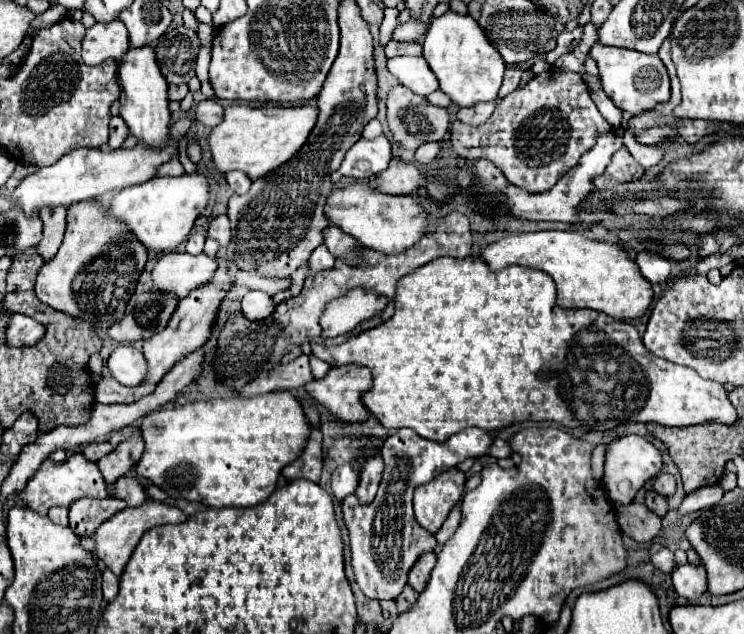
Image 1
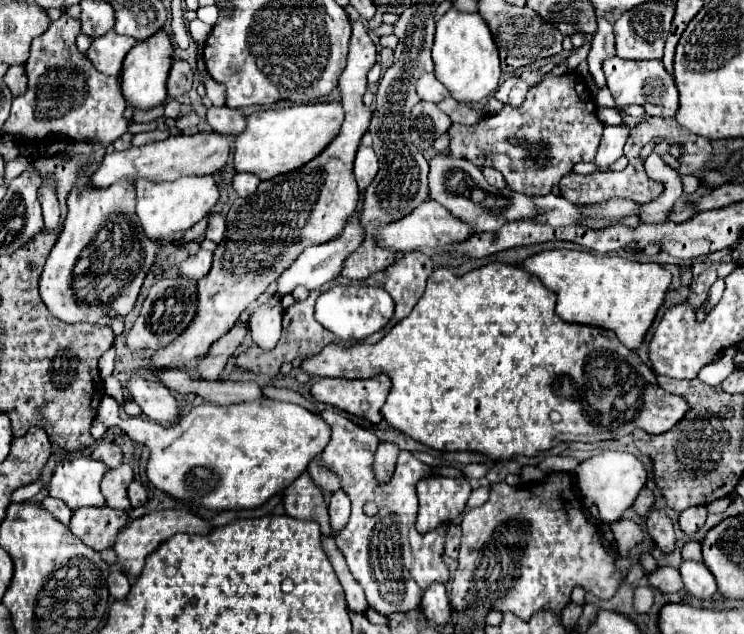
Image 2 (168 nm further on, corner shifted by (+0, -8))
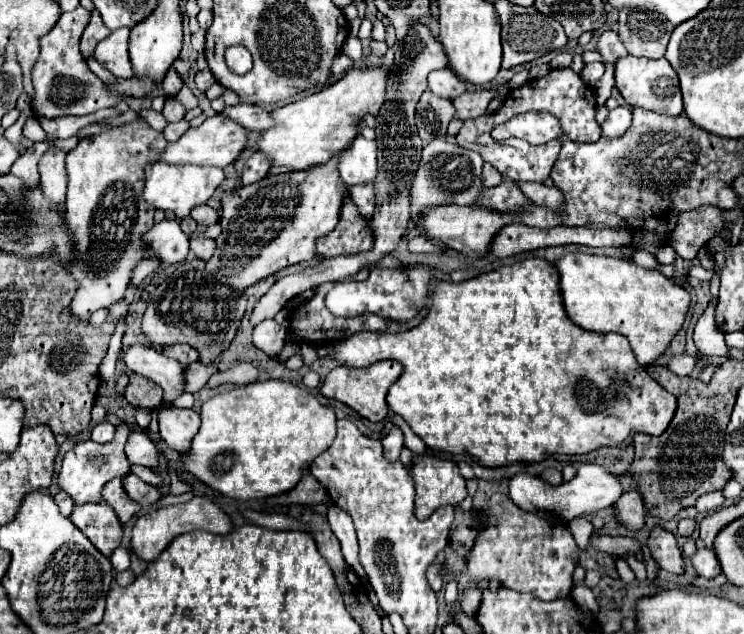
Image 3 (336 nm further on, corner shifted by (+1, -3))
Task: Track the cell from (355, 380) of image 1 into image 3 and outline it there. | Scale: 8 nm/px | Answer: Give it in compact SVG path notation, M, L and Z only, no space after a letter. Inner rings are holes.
M381 361L381 363L373 363L367 369L347 369L347 367L335 367L325 381L321 383L321 395L329 397L329 399L337 399L345 405L349 405L351 409L355 409L359 415L363 415L369 421L383 421L387 417L387 389L397 381L397 377L401 375L403 367L397 361Z

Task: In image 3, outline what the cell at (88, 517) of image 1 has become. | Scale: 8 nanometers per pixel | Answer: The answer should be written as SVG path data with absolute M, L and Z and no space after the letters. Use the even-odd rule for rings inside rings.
M105 501L75 507L71 521L105 557L109 557L113 549L121 545L121 521Z

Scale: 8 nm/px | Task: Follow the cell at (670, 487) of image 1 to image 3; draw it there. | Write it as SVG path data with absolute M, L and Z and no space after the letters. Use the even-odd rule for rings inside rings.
M627 491L615 503L617 517L629 529L641 529L645 523L645 507L639 491Z

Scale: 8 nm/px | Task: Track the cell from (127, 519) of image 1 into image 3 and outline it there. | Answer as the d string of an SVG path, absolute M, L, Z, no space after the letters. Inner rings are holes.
M193 497L187 503L181 505L169 505L169 507L161 507L157 511L149 511L147 515L141 515L135 525L133 525L133 533L131 533L131 549L135 551L135 555L143 561L153 561L159 557L159 553L169 545L169 541L173 541L177 535L189 533L189 531L209 531L209 533L217 533L217 535L225 535L231 531L231 521L229 517L209 499L205 497Z

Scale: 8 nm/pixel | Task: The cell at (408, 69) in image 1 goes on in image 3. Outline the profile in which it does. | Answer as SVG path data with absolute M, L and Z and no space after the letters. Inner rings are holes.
M449 67L429 73L427 83L429 83L431 93L435 93L439 97L447 97L447 99L455 99L457 95L467 91L465 83L459 77L455 77L455 73Z

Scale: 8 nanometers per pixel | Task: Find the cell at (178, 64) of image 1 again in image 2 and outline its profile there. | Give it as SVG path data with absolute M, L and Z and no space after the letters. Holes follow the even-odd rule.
M174 60L168 76L168 98L178 98L188 94L194 84L194 70L184 60Z

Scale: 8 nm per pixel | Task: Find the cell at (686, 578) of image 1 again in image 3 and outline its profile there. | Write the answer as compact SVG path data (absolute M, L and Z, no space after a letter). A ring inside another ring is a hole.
M697 549L697 553L691 557L691 563L697 571L699 577L705 577L705 579L713 579L721 573L721 567L719 567L719 561L717 561L717 555L713 549Z

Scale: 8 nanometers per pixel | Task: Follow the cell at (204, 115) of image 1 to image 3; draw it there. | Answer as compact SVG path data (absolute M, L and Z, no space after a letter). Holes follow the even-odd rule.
M239 103L239 105L227 105L221 111L223 117L237 121L239 125L243 125L247 131L263 131L273 127L273 119L269 117L269 109L259 107L259 105L247 105L247 103Z

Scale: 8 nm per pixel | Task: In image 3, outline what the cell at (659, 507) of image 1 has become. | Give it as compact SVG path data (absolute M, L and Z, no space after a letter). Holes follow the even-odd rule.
M653 527L647 547L657 561L657 565L669 573L683 573L683 555L677 547L677 539L671 531L663 527Z

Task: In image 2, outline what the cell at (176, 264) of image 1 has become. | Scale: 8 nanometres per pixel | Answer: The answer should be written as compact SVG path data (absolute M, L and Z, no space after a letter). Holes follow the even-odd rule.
M200 248L198 254L190 256L188 260L184 260L180 264L180 276L200 280L200 278L204 278L210 272L210 266L212 266L212 252Z

